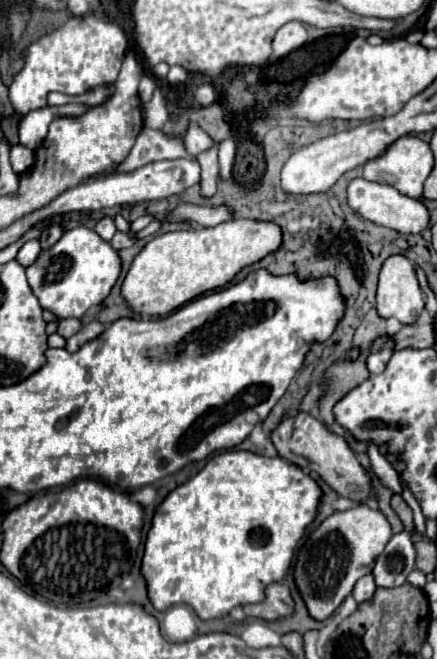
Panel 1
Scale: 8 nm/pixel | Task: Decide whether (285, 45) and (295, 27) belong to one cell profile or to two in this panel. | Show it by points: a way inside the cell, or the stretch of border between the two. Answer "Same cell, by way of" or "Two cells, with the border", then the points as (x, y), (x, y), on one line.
Same cell, by way of (295, 37)

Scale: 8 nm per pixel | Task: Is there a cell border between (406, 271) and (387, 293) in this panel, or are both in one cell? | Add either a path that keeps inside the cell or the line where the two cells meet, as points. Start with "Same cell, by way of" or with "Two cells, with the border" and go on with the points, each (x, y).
Same cell, by way of (387, 286)

